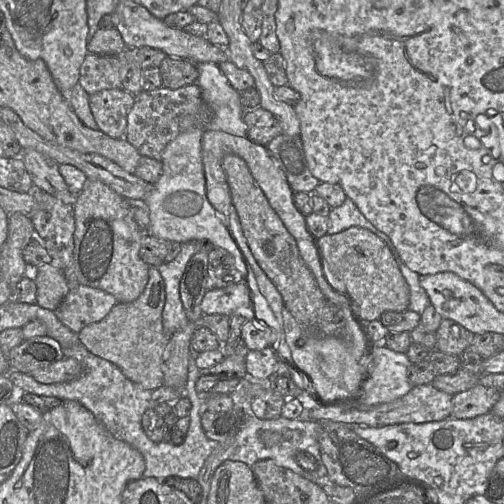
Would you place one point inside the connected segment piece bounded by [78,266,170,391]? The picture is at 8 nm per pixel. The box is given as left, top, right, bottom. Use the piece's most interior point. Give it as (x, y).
(131, 336)

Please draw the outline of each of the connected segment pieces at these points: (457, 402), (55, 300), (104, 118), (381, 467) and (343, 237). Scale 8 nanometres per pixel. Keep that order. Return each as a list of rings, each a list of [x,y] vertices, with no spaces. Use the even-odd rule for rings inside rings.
[[[476,384],[472,388],[457,393],[452,398],[451,416],[456,419],[473,419],[491,411],[501,397],[493,388]]]
[[[51,263],[42,264],[31,271],[37,286],[36,304],[54,311],[70,291],[63,273]]]
[[[123,88],[107,89],[89,95],[89,105],[98,129],[112,139],[125,137],[127,116],[135,96]]]
[[[320,421],[321,433],[318,437],[322,461],[327,470],[327,481],[339,486],[351,488],[355,494],[354,502],[372,502],[380,494],[387,492],[391,487],[398,484],[400,472],[394,462],[389,460],[384,453],[373,444],[357,436],[347,424],[333,421]]]
[[[350,227],[339,233],[325,234],[316,240],[321,261],[325,261],[331,273],[342,285],[342,294],[348,297],[354,316],[362,323],[380,320],[385,312],[403,312],[410,303],[410,287],[387,244],[371,231],[361,227]]]

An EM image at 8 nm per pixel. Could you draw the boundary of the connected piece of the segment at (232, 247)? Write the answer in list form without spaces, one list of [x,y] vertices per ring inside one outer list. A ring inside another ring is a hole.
[[[196,128],[179,134],[167,144],[162,155],[162,175],[152,185],[150,193],[145,201],[149,208],[150,224],[145,233],[166,240],[168,242],[186,243],[190,241],[208,240],[214,247],[228,251],[235,259],[237,268],[244,275],[246,282],[247,269],[244,263],[244,256],[232,237],[228,227],[218,215],[217,211],[210,204],[206,195],[206,180],[202,161],[202,133],[205,129]]]

